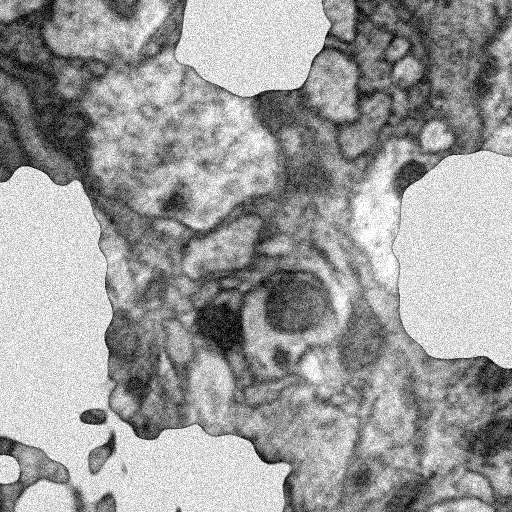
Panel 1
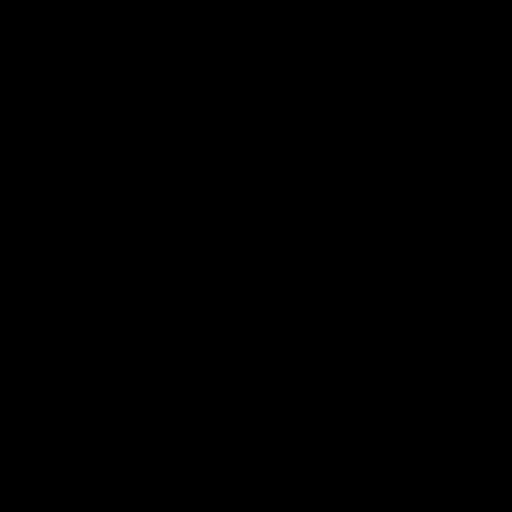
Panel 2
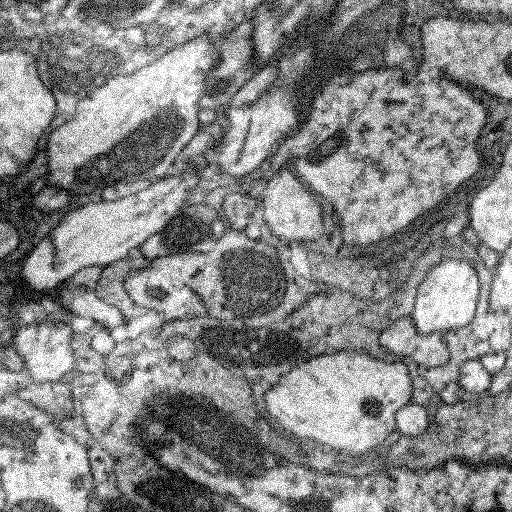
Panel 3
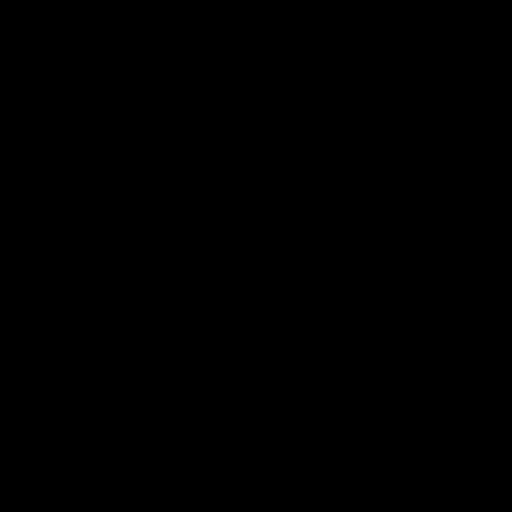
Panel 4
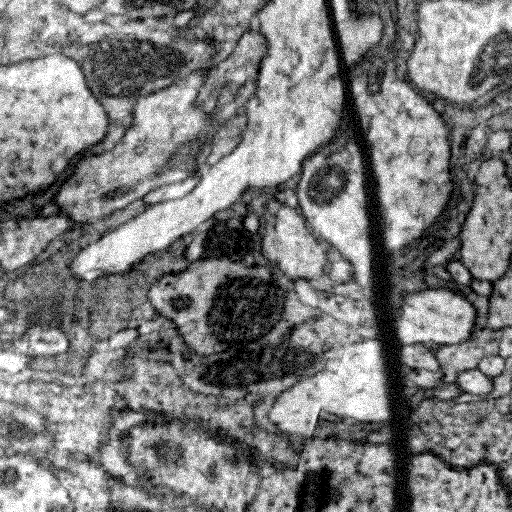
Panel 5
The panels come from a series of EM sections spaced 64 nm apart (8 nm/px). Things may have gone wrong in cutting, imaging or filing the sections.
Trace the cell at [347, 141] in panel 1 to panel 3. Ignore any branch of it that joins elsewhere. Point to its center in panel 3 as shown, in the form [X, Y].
[401, 337]

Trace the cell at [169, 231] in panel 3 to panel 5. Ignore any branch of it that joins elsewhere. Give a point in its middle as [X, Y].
[225, 239]

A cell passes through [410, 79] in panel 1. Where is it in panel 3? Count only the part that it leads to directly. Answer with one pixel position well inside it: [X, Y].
[471, 376]

